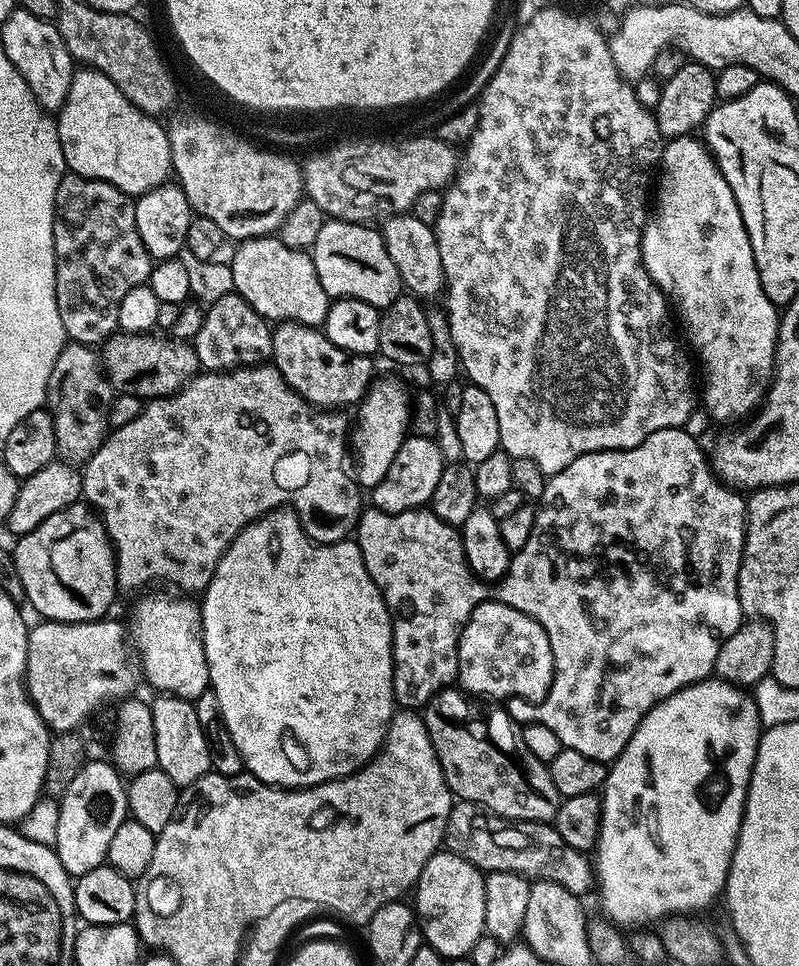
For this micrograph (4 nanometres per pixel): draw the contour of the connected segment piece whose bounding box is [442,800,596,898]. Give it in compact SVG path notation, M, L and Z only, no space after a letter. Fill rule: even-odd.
M469 800L457 801L451 814L445 817L445 847L471 862L485 873L514 871L532 880L558 882L573 896L580 898L595 883L595 869L591 859L570 846L556 828L545 821L509 822L500 816L486 813L480 804Z

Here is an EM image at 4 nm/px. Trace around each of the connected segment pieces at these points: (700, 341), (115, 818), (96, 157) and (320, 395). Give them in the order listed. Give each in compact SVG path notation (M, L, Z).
M689 134L686 136L674 136L671 137L663 145L660 158L658 161L658 173L660 172L660 181L655 181L654 184L654 192L656 188L656 209L651 209L650 215L645 219L644 227L640 233L640 253L642 254L642 262L644 263L644 269L650 274L650 278L659 286L660 291L664 293L665 297L670 301L671 307L674 309L674 312L677 312L680 315L680 320L682 323L688 327L688 340L692 343L691 351L694 353L696 351L696 356L700 359L700 368L704 371L704 404L708 407L708 412L713 416L716 420L728 420L732 415L735 414L736 411L739 410L740 407L744 404L744 399L748 396L748 391L751 390L752 387L756 384L756 379L759 376L767 377L769 373L773 371L774 368L774 357L778 351L778 310L777 307L769 302L769 299L766 298L764 292L761 290L760 279L758 278L758 272L756 270L756 263L754 262L754 254L750 250L750 238L746 234L746 230L744 229L744 223L742 222L742 214L738 210L738 206L736 205L736 199L734 198L734 194L730 190L730 186L726 186L726 178L722 178L722 174L718 170L718 166L716 165L716 161L713 160L711 152L708 150L708 145L704 143L703 139L697 138L695 135Z
M107 759L85 762L74 780L66 787L64 796L58 800L58 838L54 845L56 857L62 862L69 877L79 878L90 874L90 870L101 867L108 859L110 841L114 838L114 830L128 816L128 793L121 773Z
M84 66L73 71L66 98L54 119L69 173L101 180L133 198L169 179L172 155L167 127L160 125L157 117L138 110L97 68Z
M292 320L277 323L272 331L272 355L271 363L282 374L282 378L303 399L313 406L323 406L325 409L340 410L343 404L359 405L363 400L368 385L374 379L372 373L372 356L354 356L352 353L334 346L330 338L324 335L319 327L311 324L296 324Z

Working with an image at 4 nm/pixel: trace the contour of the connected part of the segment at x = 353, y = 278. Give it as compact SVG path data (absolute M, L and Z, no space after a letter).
M348 218L325 219L318 238L314 238L310 255L318 282L329 298L361 300L378 309L386 309L401 295L402 283L394 258L390 258L384 237L362 224L351 224Z

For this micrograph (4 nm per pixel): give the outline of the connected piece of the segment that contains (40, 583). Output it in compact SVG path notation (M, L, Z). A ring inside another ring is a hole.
M77 502L66 506L62 510L58 510L58 514L50 514L50 518L46 518L46 522L42 522L34 530L30 530L30 534L19 537L15 541L16 549L10 555L11 563L16 568L16 576L20 579L20 584L24 587L24 592L28 595L28 600L32 603L32 608L36 612L41 612L45 621L60 621L62 623L86 623L92 620L102 620L109 615L108 612L112 608L112 603L116 600L118 589L116 587L116 549L112 546L112 539L108 536L108 531L104 528L104 521L87 503Z

